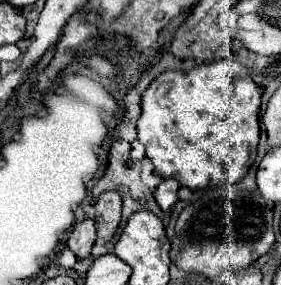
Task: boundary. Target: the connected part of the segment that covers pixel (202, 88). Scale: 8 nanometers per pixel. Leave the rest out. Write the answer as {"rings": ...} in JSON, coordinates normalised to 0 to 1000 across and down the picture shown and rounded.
{"rings":[[[826,204],[712,225],[669,253],[626,246],[569,260],[505,337],[505,407],[491,421],[491,491],[520,505],[520,547],[541,561],[548,596],[577,625],[598,625],[577,632],[577,646],[548,667],[562,723],[584,744],[598,744],[633,709],[626,674],[641,653],[712,667],[797,639],[819,646],[854,639],[883,611],[883,589],[911,554],[925,477],[918,407],[925,407],[925,309],[890,274],[875,232]]]}

